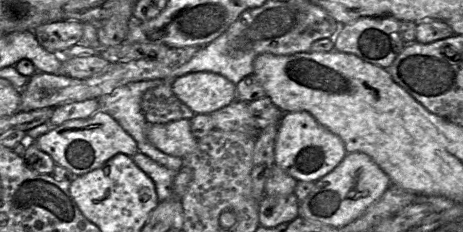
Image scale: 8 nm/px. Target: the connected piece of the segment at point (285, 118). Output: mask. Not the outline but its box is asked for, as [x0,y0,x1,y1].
[274,111,345,182]

